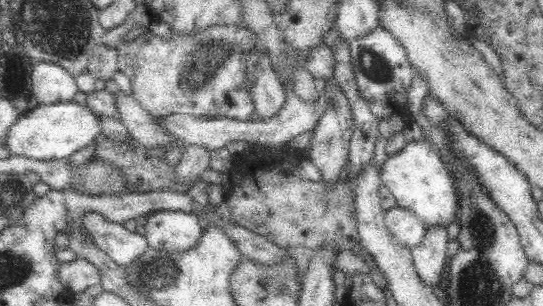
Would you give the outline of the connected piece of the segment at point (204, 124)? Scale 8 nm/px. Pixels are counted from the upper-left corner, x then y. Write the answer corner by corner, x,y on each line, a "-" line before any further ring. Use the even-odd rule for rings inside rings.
288,89
282,108
272,118
264,120
250,118
243,121
226,117
201,118
178,113
156,119
168,133
178,136
178,140
182,140
184,144
188,146
199,145
207,148
208,151
225,148
229,142
234,142
234,140
253,142
257,146
265,148
282,148
295,136
308,132
310,128
315,128
322,114
326,112
326,104
328,101
326,101
326,95
323,93
315,101
304,101

